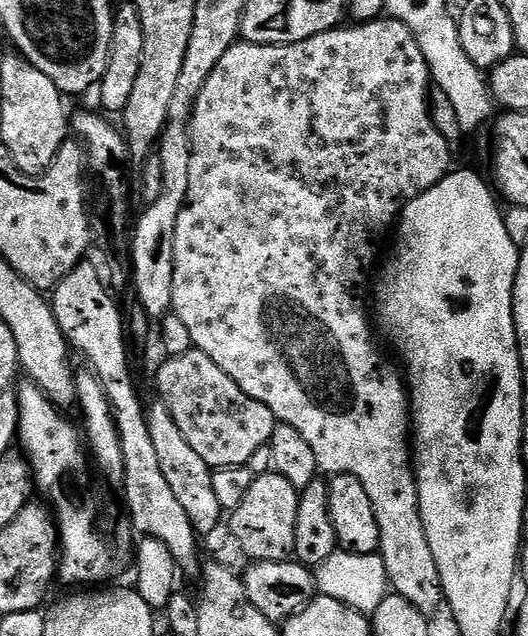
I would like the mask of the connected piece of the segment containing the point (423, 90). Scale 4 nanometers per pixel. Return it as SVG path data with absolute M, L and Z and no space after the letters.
M389 16L375 18L373 22L341 24L334 30L327 30L318 36L310 36L310 40L302 40L298 44L263 46L262 44L254 44L253 42L243 40L238 40L233 44L230 52L226 52L226 56L222 56L222 60L218 60L218 68L214 68L214 72L210 72L210 76L202 84L200 91L196 93L195 102L192 103L192 117L190 119L190 141L192 144L190 188L188 189L188 199L184 201L184 207L178 216L178 228L174 232L174 288L172 289L171 309L171 313L176 314L178 320L182 320L182 324L186 324L186 329L190 332L190 340L195 349L201 350L206 356L210 356L210 360L214 360L214 364L218 364L218 368L222 368L222 372L226 372L226 376L230 376L230 380L234 380L238 384L238 388L242 388L242 392L246 392L246 396L258 400L258 404L266 404L266 408L270 408L270 412L274 412L277 423L294 428L300 433L302 440L306 440L306 444L310 444L310 449L314 451L316 465L325 475L349 474L358 480L362 480L362 488L366 488L366 496L374 508L374 520L378 524L378 532L380 533L380 548L378 553L386 564L386 576L388 577L389 587L398 596L410 600L410 604L414 604L414 608L418 608L418 612L422 612L425 616L432 616L432 613L439 606L443 607L445 605L445 600L442 580L438 576L438 564L434 564L434 552L430 552L430 540L426 540L426 528L422 524L420 505L418 504L416 471L414 469L414 458L410 453L409 442L410 395L406 389L406 382L402 377L401 371L399 369L396 371L380 355L379 348L371 342L374 326L370 321L369 311L368 314L364 311L364 285L368 282L368 269L371 268L372 261L376 258L376 249L380 246L380 237L383 236L384 230L389 229L388 231L391 231L394 223L400 217L400 211L404 209L407 202L411 198L417 198L422 192L434 188L434 184L438 184L443 180L454 166L454 163L452 163L454 150L442 138L441 133L438 132L438 128L434 126L434 121L432 121L431 114L428 111L429 89L428 66L423 58L418 42L415 40L414 35L411 34L410 28Z

